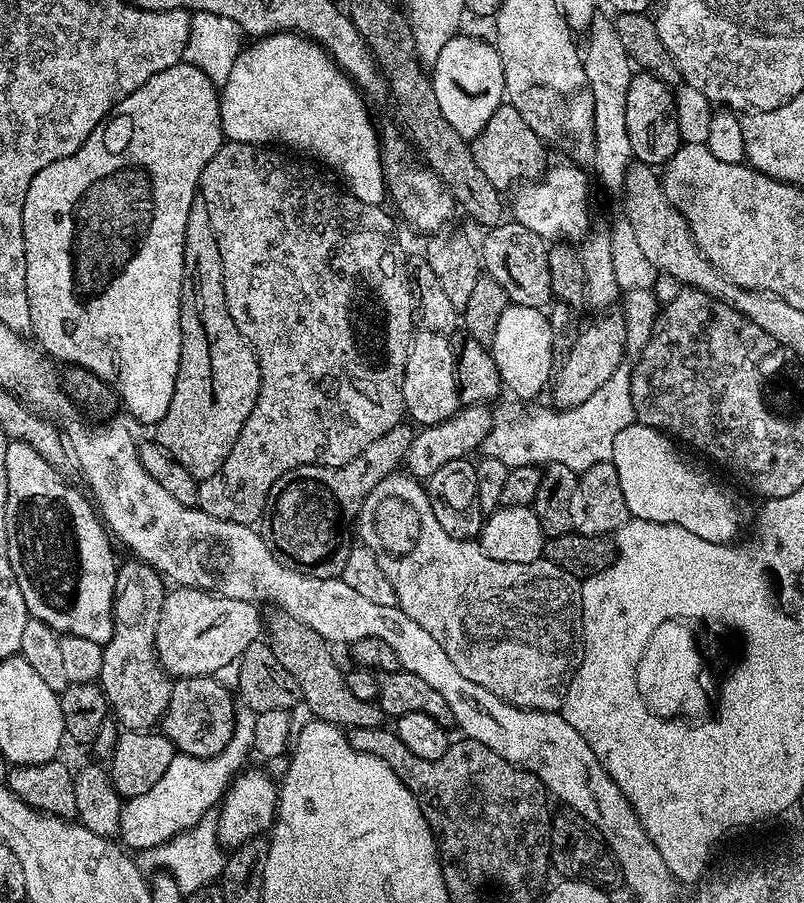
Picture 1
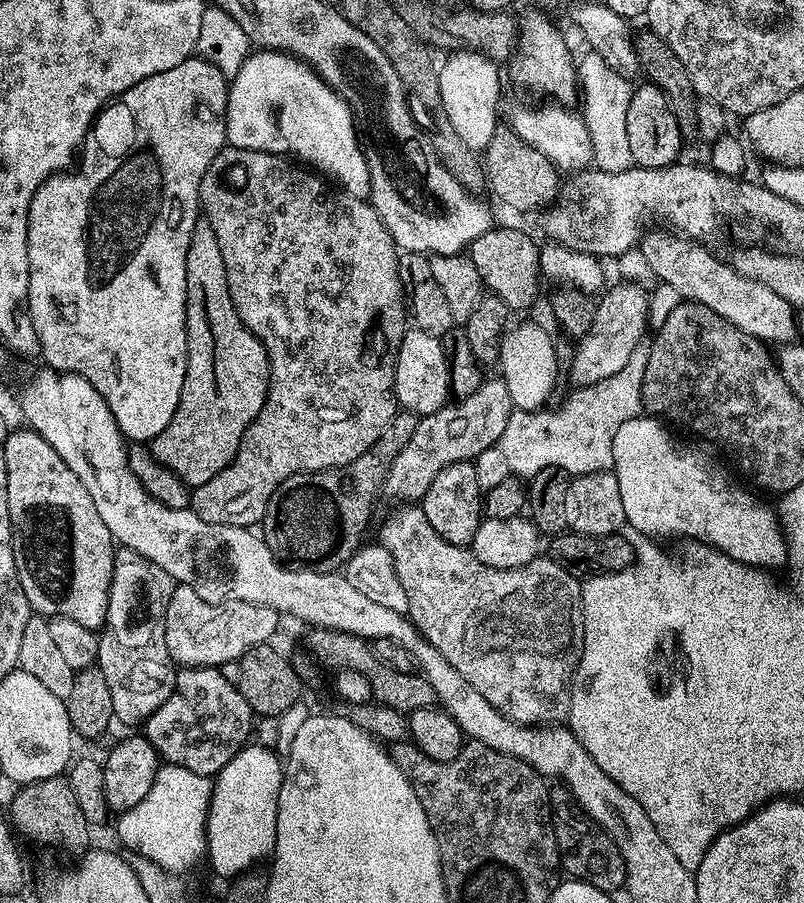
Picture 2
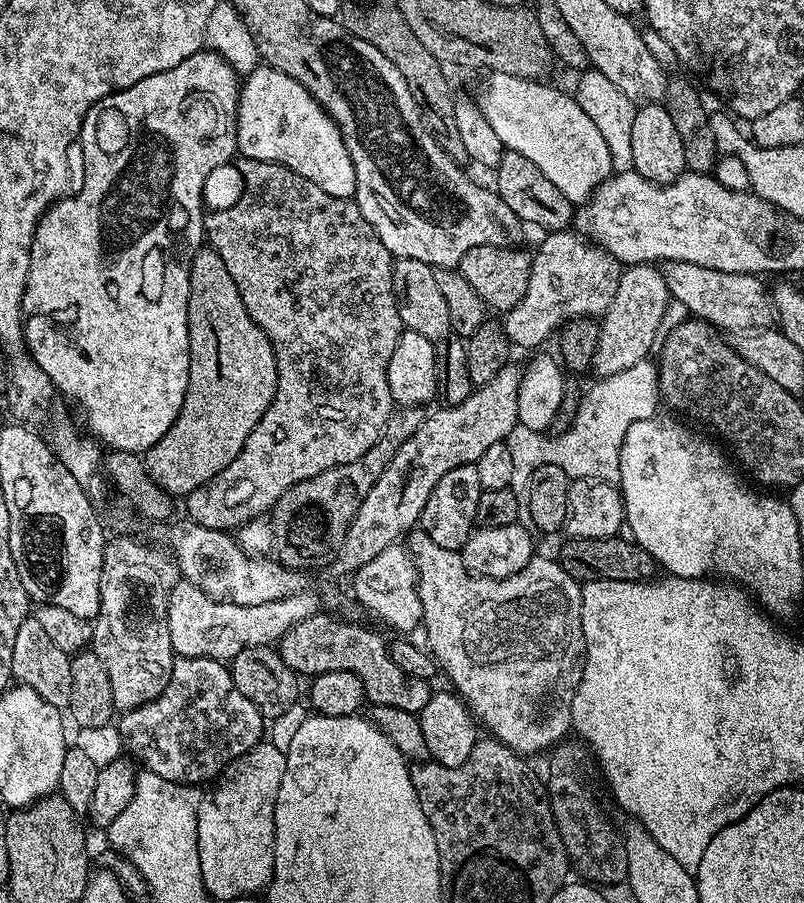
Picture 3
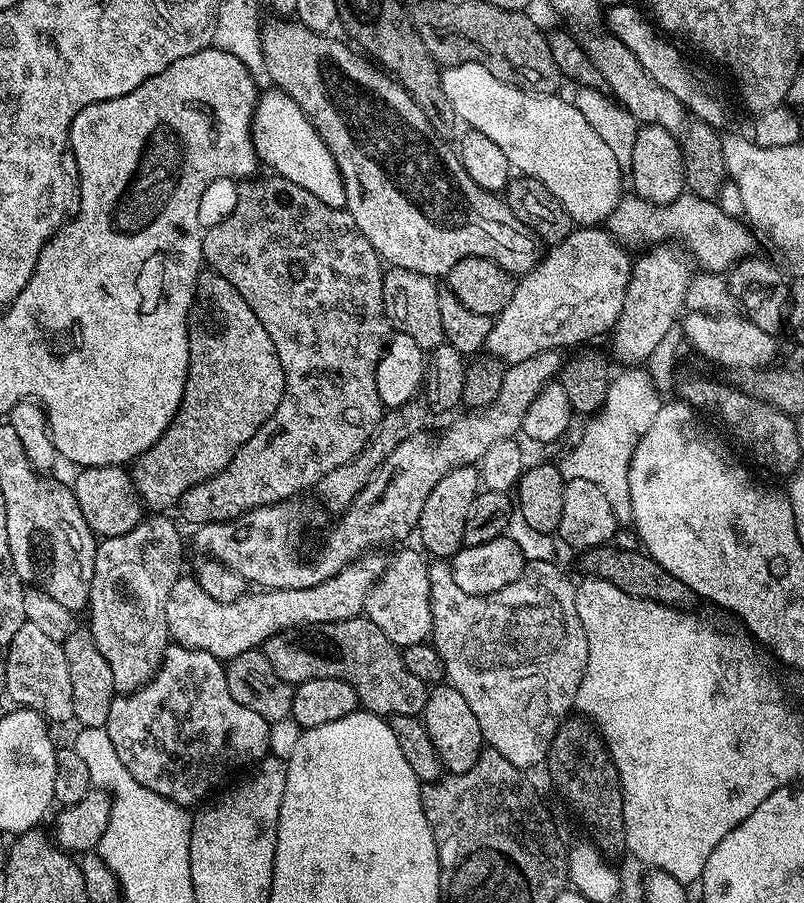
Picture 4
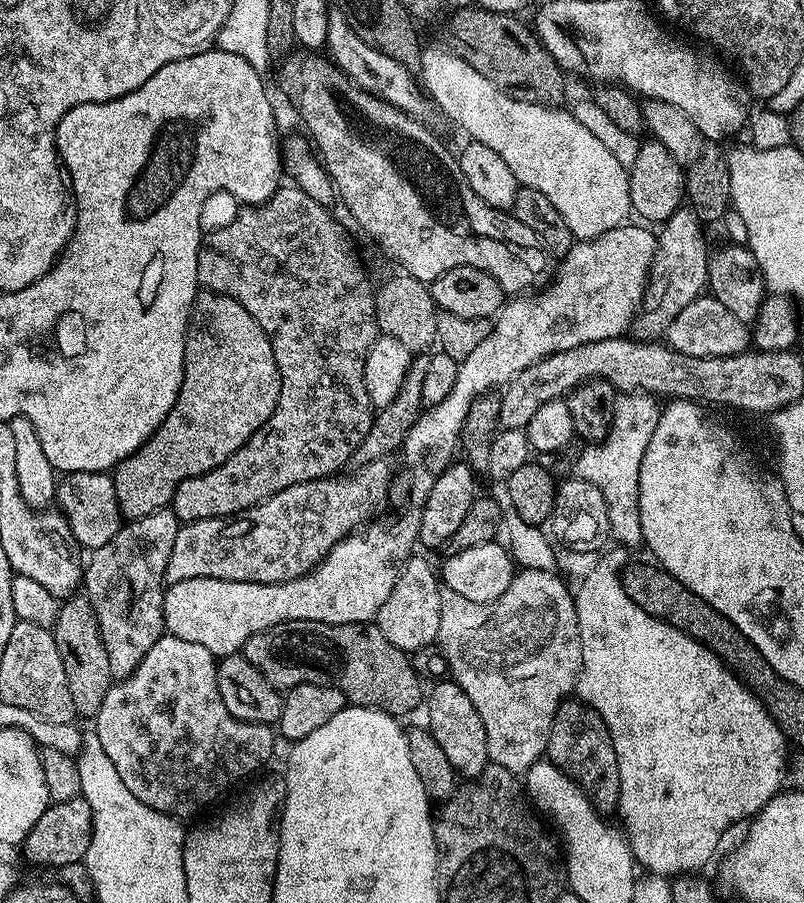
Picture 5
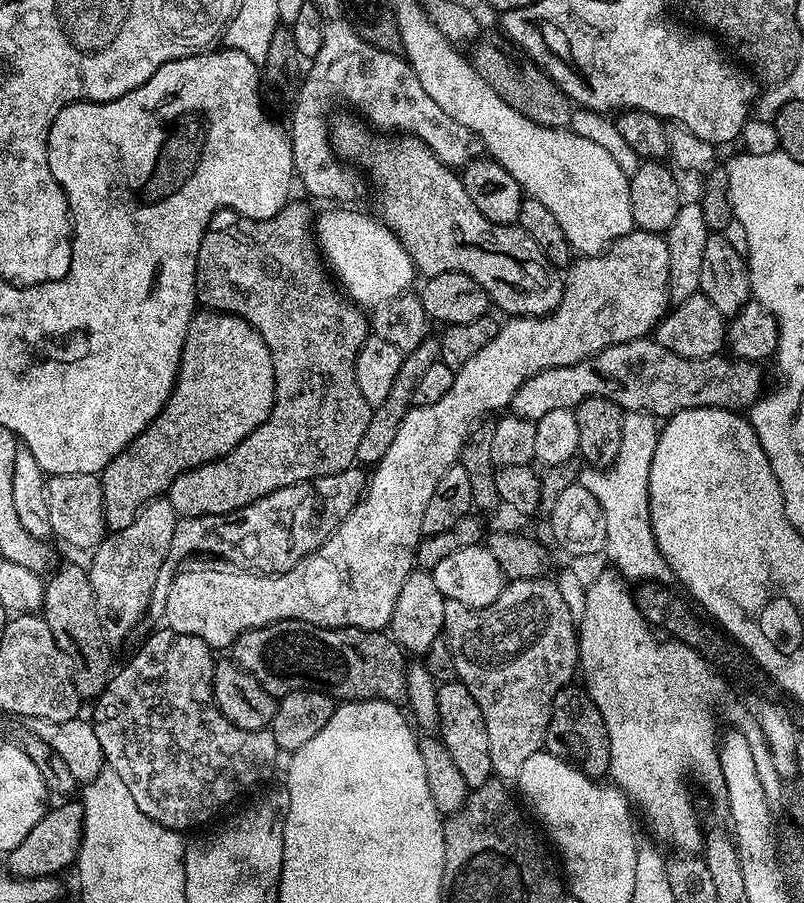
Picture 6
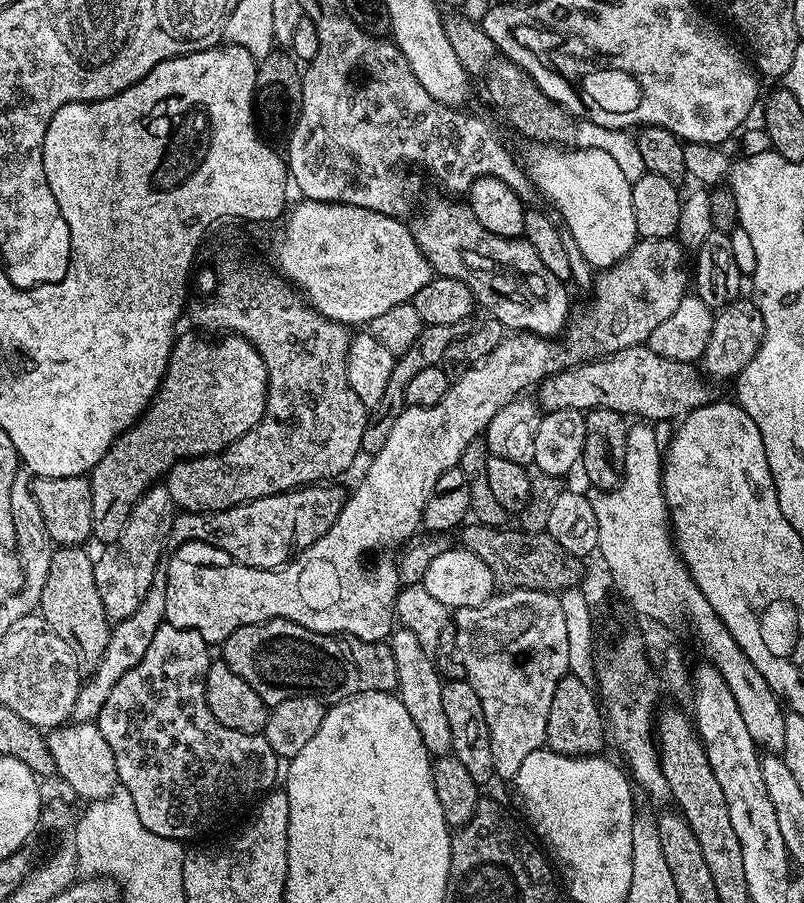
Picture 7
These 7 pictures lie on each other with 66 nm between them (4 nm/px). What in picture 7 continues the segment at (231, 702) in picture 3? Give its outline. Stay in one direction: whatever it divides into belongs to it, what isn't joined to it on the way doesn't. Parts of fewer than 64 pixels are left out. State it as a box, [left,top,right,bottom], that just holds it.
[95,622,281,842]

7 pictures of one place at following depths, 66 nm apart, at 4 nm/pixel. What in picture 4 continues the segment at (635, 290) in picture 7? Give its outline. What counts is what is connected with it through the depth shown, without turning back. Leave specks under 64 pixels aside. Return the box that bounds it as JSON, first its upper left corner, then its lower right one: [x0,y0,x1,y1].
[166,226,634,662]

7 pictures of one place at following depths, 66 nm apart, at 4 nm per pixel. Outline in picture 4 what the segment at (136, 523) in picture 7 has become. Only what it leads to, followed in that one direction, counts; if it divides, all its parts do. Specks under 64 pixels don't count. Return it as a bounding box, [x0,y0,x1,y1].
[88,515,184,694]

